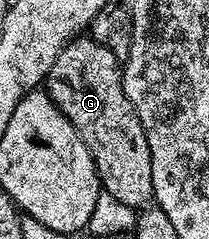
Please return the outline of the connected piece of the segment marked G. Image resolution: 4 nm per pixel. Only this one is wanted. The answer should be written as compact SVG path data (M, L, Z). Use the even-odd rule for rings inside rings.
M89 35L77 36L63 48L61 55L57 55L57 63L53 63L45 82L45 91L87 145L95 169L99 172L102 192L114 195L120 203L125 203L125 207L136 211L150 206L155 196L153 159L149 155L149 143L141 127L141 119L123 90L120 58L115 57L109 47L101 47L101 43L97 43Z

